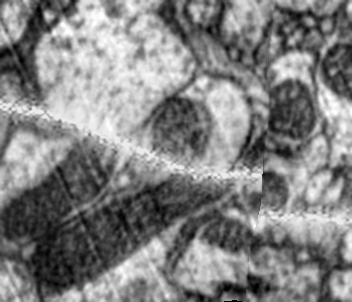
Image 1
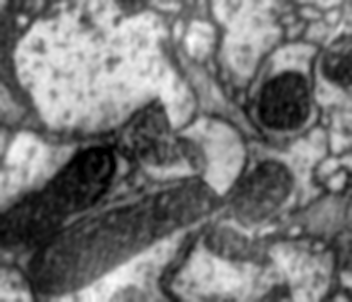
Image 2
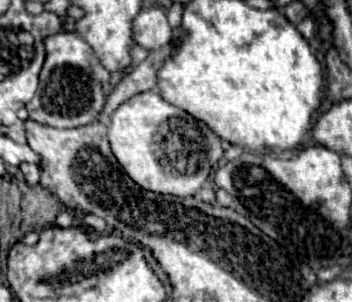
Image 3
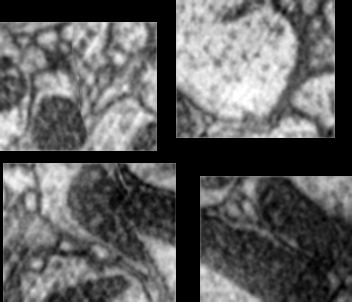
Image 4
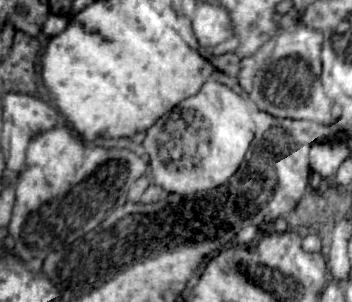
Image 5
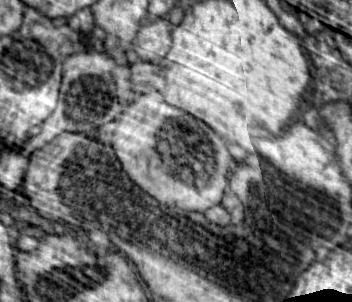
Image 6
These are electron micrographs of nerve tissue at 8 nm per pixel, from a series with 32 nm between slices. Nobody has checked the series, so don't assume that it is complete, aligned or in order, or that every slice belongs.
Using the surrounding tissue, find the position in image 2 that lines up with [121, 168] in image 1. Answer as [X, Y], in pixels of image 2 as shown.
[122, 178]

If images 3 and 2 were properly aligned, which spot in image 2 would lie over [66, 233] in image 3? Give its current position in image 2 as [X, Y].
[289, 243]

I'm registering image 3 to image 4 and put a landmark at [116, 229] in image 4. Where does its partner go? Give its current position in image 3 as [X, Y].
[116, 202]

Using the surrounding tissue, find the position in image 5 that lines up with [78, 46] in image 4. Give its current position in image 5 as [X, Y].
[266, 37]

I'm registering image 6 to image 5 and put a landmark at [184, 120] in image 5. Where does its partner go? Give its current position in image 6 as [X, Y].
[183, 129]

